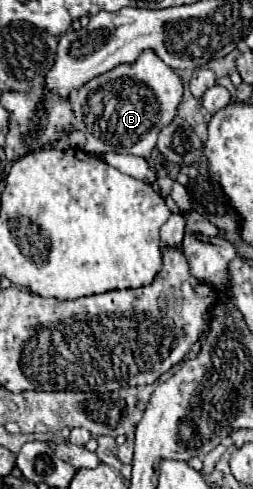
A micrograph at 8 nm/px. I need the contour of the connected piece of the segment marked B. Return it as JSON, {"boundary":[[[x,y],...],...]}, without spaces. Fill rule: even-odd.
{"boundary":[[[145,50],[133,64],[119,64],[117,68],[89,80],[81,90],[71,94],[71,104],[75,112],[75,126],[87,136],[85,150],[91,154],[133,154],[141,158],[149,158],[155,148],[157,136],[163,126],[169,126],[177,116],[177,108],[183,102],[183,82],[179,74],[169,68],[153,50]]]}

